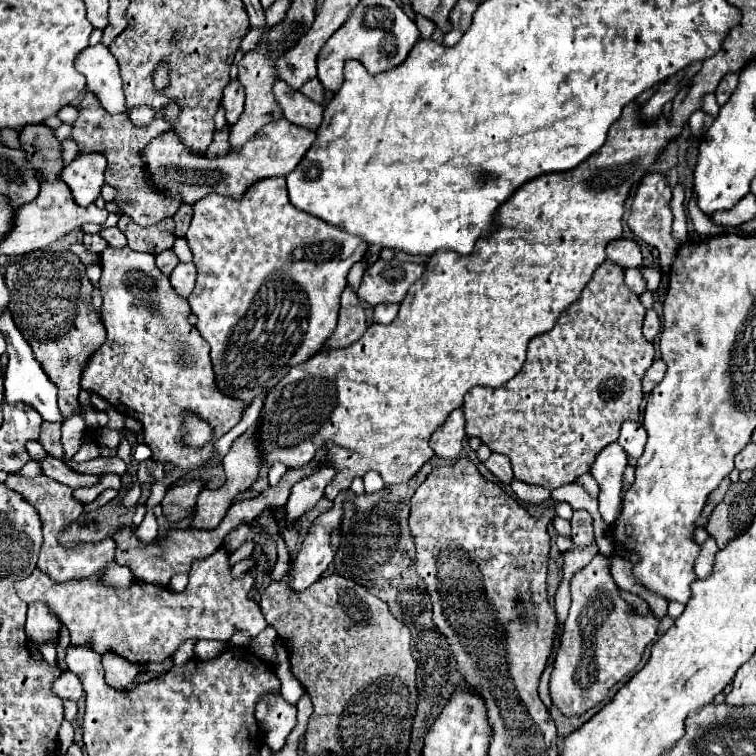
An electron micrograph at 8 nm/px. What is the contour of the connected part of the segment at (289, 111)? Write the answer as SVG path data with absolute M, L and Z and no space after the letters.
M277 81L273 85L273 95L283 111L283 117L295 125L317 129L323 119L323 107L305 97L303 93L291 89L285 81Z

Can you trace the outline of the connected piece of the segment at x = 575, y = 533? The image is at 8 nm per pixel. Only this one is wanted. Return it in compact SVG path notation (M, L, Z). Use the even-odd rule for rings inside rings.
M575 511L571 517L571 537L573 543L589 545L589 539L593 539L593 519L587 511Z

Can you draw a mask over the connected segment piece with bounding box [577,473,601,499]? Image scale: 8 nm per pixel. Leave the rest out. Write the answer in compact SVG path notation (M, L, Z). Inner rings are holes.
M583 473L583 475L577 479L577 483L579 483L591 497L595 497L595 499L599 497L599 491L601 491L601 489L599 489L599 485L597 485L597 481L593 479L591 473Z

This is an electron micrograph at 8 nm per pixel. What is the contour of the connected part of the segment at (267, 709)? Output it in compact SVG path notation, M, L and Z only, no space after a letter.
M269 695L269 699L261 699L255 708L255 716L259 729L265 737L265 743L271 749L281 749L285 745L285 737L295 727L295 705L283 701L281 695Z

